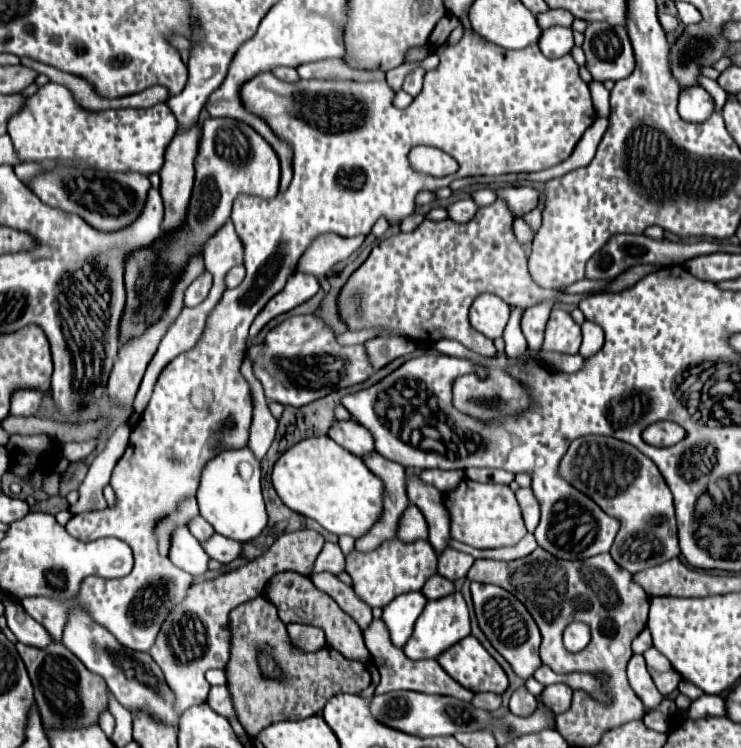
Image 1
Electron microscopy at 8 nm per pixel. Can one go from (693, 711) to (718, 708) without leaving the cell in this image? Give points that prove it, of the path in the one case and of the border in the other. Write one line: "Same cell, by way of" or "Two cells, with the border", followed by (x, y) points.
Same cell, by way of (703, 702)

